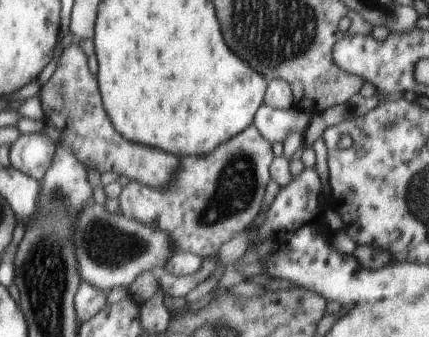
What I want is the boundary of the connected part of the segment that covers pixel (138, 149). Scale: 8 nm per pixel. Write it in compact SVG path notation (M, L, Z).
M77 40L64 51L56 72L39 93L45 118L64 132L61 144L70 147L88 170L96 168L100 174L116 172L160 190L170 184L174 172L180 168L177 156L149 145L136 144L120 134L104 106L98 76L90 70L89 54Z

